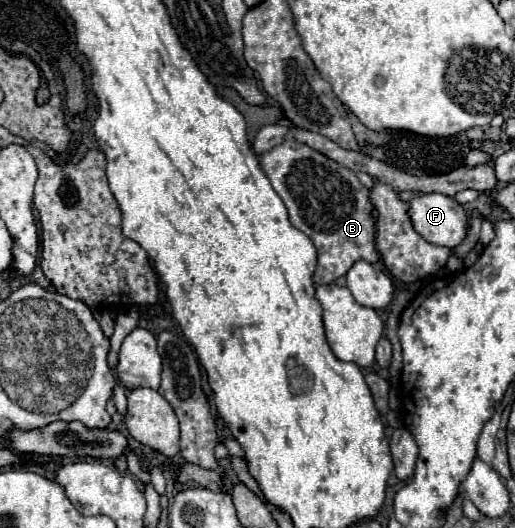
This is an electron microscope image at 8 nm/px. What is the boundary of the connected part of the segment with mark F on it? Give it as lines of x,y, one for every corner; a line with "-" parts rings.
427,193
409,201
409,217
413,229
429,243
441,247
457,247
469,229
469,217
453,197

